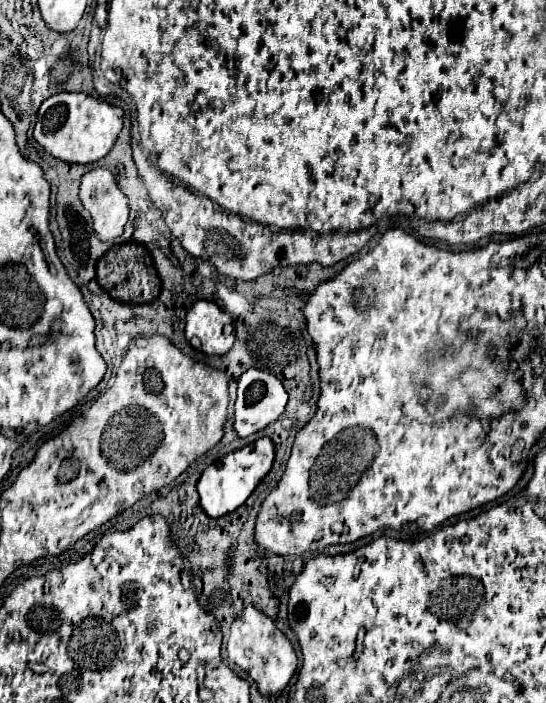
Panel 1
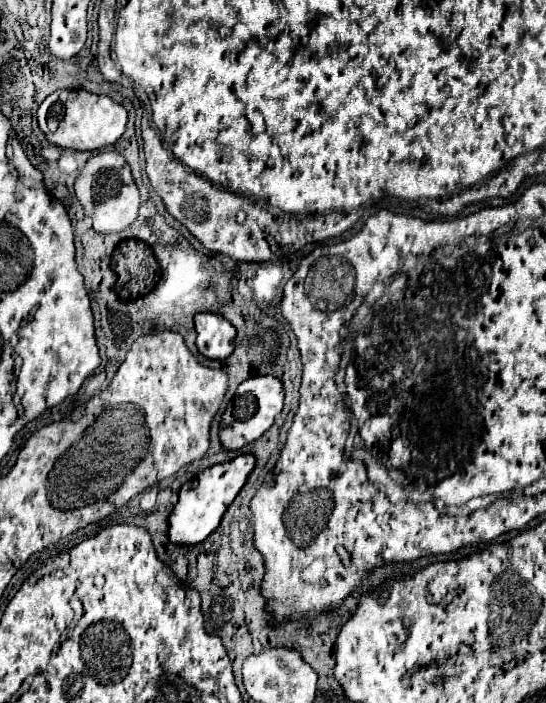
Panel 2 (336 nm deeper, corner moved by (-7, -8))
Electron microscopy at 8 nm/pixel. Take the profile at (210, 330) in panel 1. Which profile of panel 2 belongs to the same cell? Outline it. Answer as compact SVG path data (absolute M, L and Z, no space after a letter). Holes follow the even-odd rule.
M217 313L195 315L197 349L209 359L227 359L235 347L235 327Z

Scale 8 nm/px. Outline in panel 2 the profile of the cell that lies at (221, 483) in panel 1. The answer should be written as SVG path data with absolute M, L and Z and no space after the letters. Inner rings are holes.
M243 453L231 461L213 465L201 471L191 481L187 481L181 487L179 501L173 507L171 517L169 517L169 541L181 543L181 545L195 545L195 543L205 541L219 527L223 513L233 503L233 499L239 495L249 475L253 473L253 469L255 469L255 457L251 453Z

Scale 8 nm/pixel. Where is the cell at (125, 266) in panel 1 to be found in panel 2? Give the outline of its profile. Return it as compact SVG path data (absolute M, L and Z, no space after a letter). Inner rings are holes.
M135 239L117 245L111 257L111 269L117 275L115 293L125 301L147 295L159 281L159 263L151 247Z

